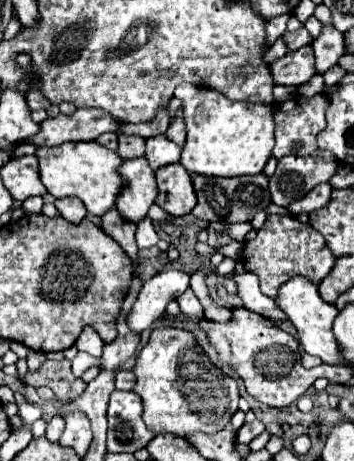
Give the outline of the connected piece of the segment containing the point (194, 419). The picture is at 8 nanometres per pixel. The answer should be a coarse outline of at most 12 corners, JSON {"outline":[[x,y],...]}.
{"outline":[[154,329],[134,367],[152,433],[218,433],[236,381]]}

